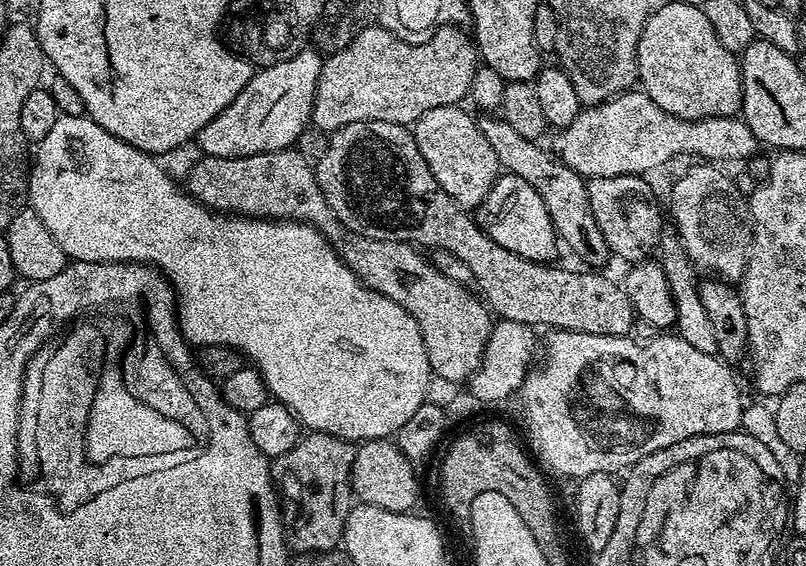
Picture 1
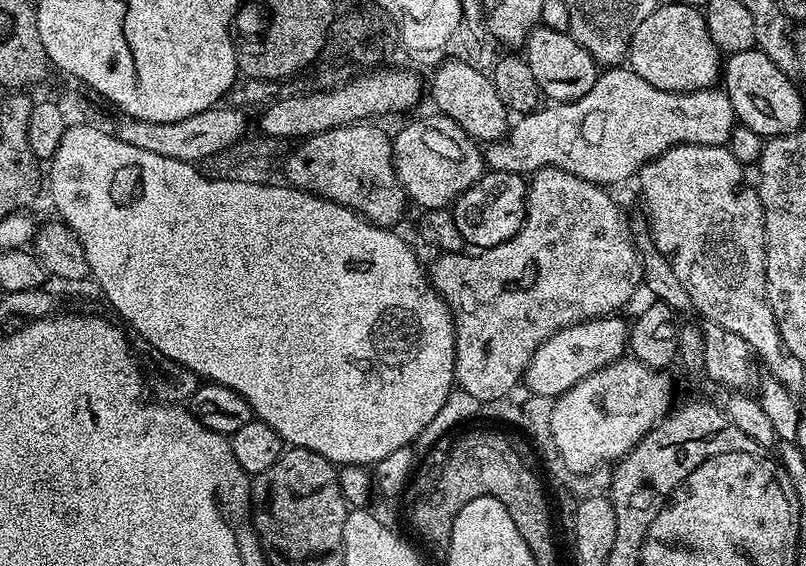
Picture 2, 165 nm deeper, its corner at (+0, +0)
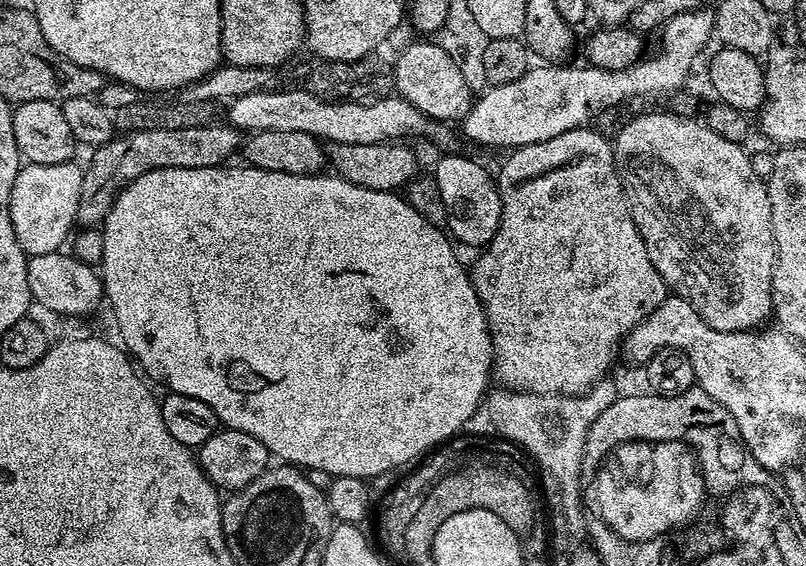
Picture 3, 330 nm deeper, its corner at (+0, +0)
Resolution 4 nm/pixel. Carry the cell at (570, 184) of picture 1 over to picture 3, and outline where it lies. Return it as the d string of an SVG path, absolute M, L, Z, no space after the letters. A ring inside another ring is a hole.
M439 42L412 44L397 58L394 63L394 88L403 100L410 102L410 106L441 122L463 121L474 103L474 94L470 86L466 86L466 78L462 78L454 58L442 50Z

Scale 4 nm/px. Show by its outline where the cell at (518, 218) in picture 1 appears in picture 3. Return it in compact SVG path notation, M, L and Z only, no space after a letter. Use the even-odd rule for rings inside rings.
M450 152L442 157L432 172L433 180L441 191L443 205L446 206L445 225L449 235L459 244L475 250L487 247L501 220L501 196L495 179L476 161Z

